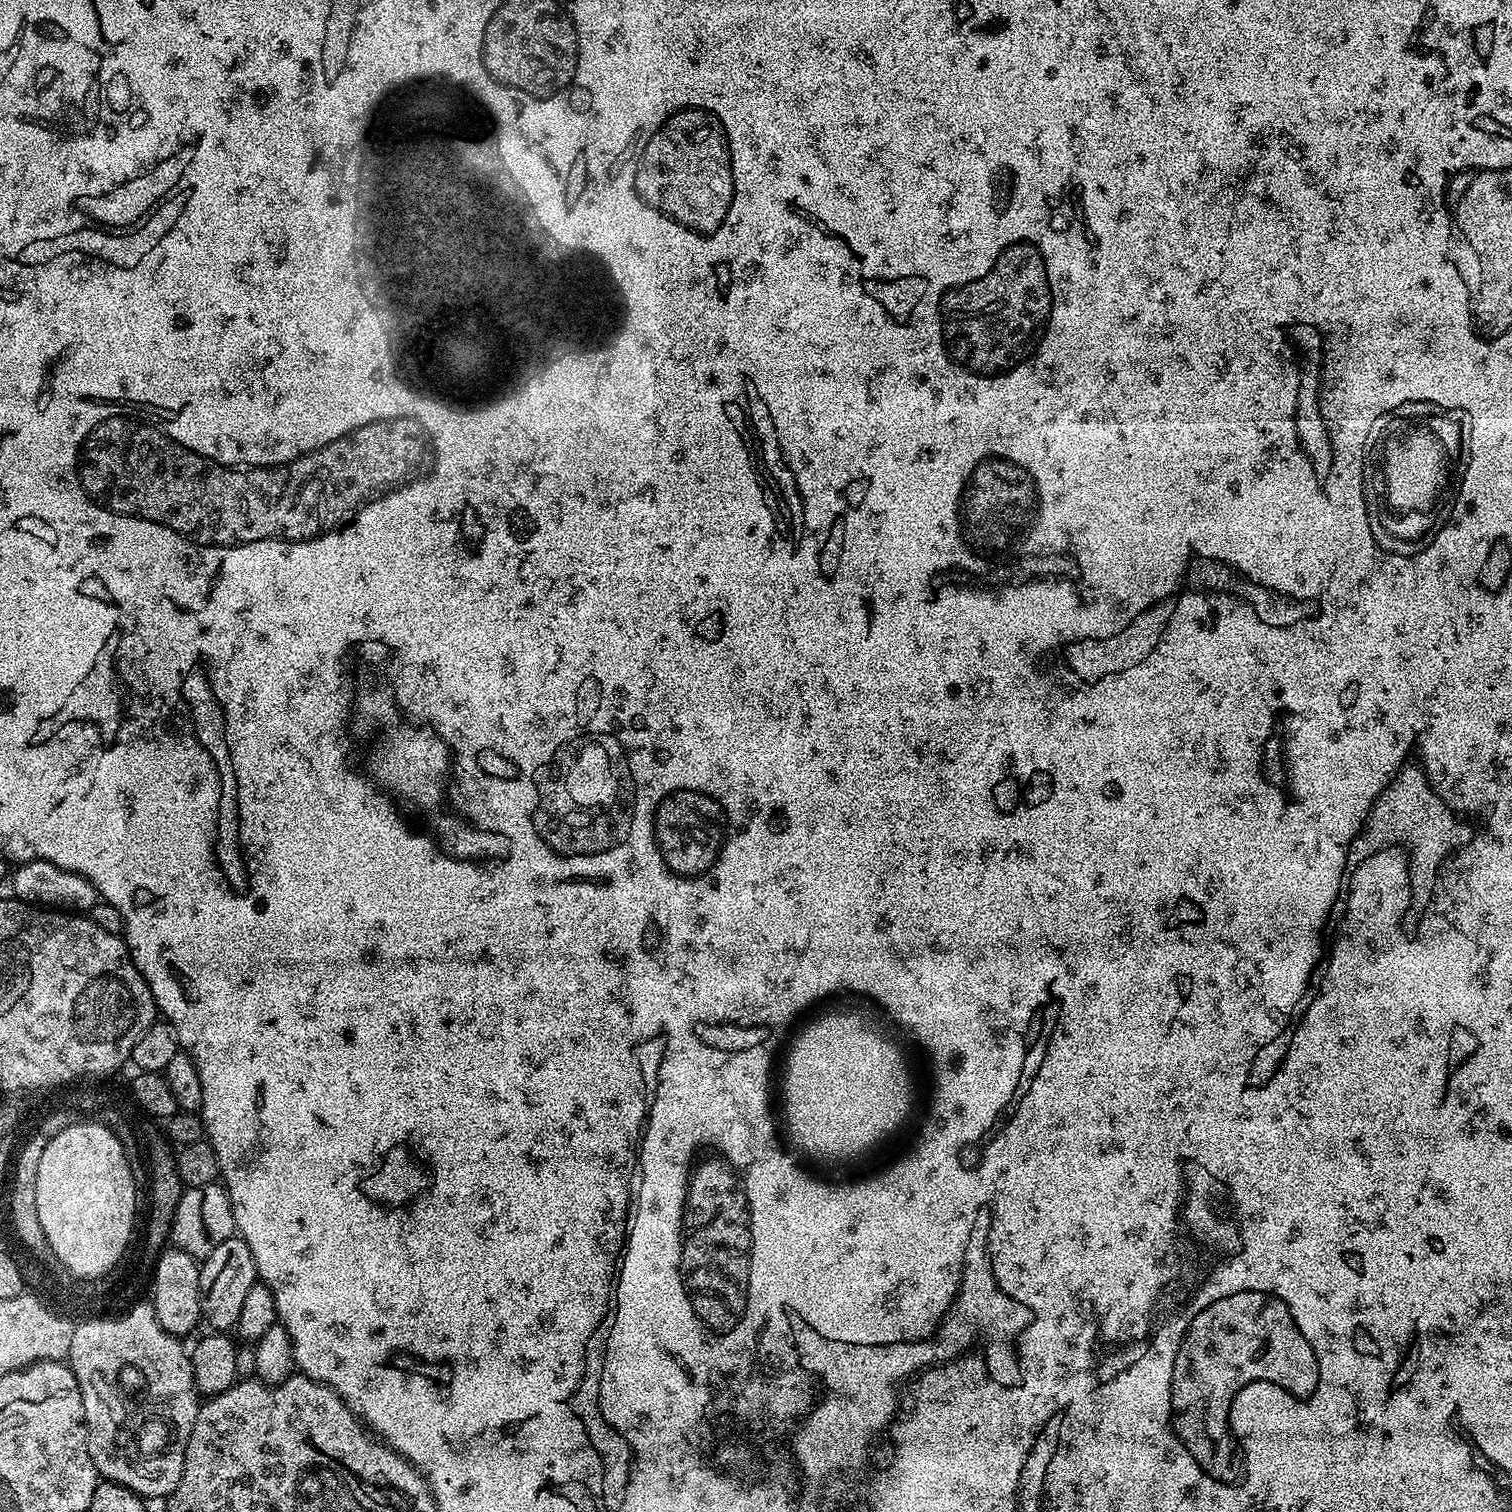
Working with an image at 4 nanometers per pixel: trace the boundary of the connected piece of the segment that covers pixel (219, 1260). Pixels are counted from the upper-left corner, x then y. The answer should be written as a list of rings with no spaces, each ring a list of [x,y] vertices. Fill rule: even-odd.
[[[233,1234],[226,1242],[222,1242],[222,1246],[214,1246],[211,1254],[203,1257],[200,1264],[200,1315],[203,1323],[205,1325],[208,1323],[209,1329],[222,1333],[235,1329],[238,1314],[242,1314],[242,1302],[246,1298],[246,1293],[250,1291],[250,1286],[257,1283],[254,1254],[250,1254],[250,1246],[246,1246],[246,1242],[240,1239],[239,1235]]]

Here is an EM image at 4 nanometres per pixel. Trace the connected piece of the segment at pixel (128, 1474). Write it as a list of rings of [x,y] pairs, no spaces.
[[[133,1303],[129,1310],[121,1311],[121,1316],[108,1316],[112,1314],[104,1314],[101,1320],[90,1320],[94,1318],[84,1318],[81,1324],[77,1323],[72,1329],[72,1341],[70,1342],[70,1350],[66,1357],[66,1363],[72,1369],[74,1378],[78,1378],[78,1386],[82,1394],[82,1406],[84,1407],[84,1421],[88,1424],[88,1449],[90,1450],[90,1458],[94,1462],[97,1473],[105,1480],[113,1480],[115,1484],[126,1486],[132,1492],[141,1498],[149,1498],[148,1496],[160,1496],[167,1498],[174,1490],[174,1486],[178,1486],[178,1482],[182,1478],[182,1470],[184,1469],[184,1455],[186,1454],[186,1442],[190,1438],[190,1430],[194,1426],[194,1418],[198,1407],[198,1393],[196,1383],[194,1382],[194,1370],[192,1369],[192,1358],[187,1347],[183,1348],[181,1337],[171,1336],[166,1330],[162,1330],[162,1326],[158,1322],[158,1318],[154,1314],[151,1303],[144,1304]]]

